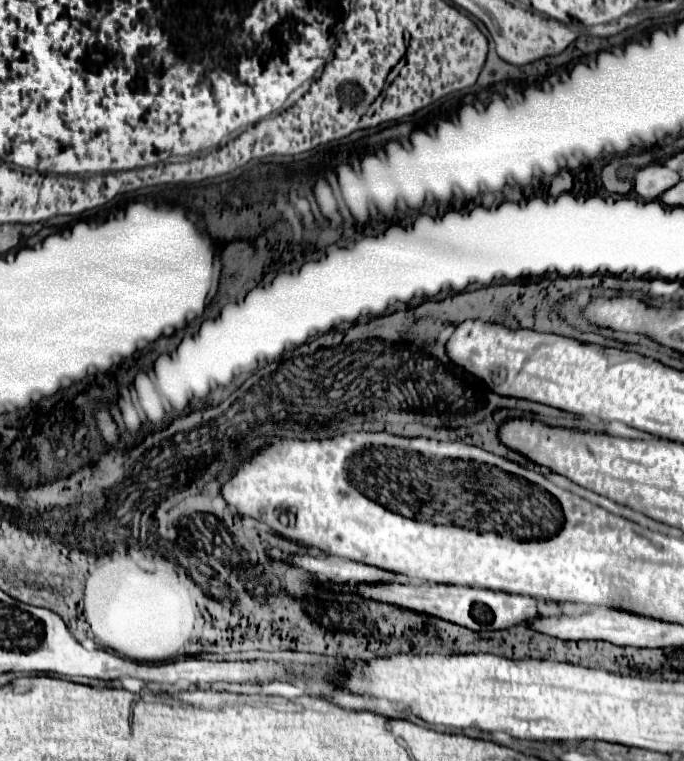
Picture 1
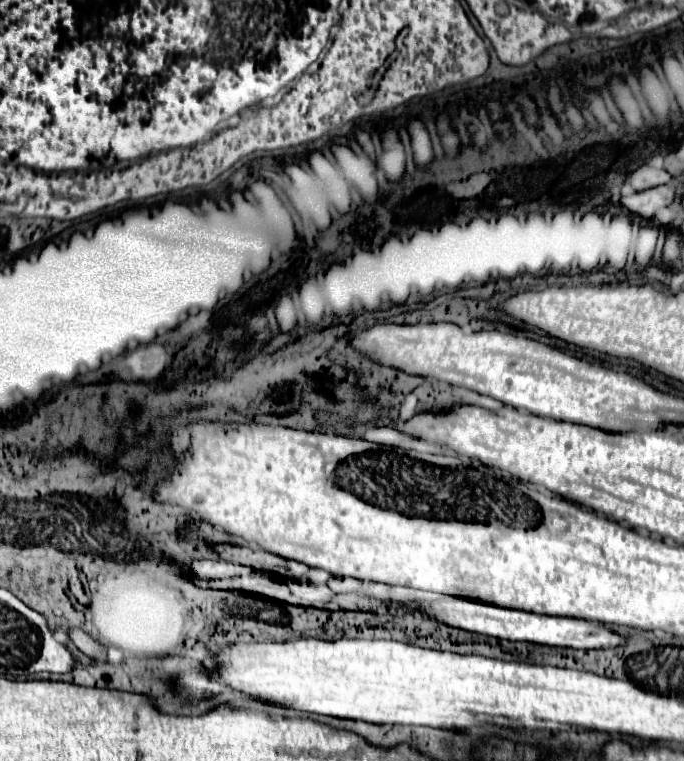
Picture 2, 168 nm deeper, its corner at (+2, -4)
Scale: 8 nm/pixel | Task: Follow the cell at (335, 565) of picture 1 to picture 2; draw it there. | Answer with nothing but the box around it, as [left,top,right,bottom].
[217,543,309,579]

